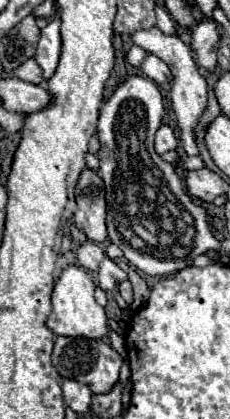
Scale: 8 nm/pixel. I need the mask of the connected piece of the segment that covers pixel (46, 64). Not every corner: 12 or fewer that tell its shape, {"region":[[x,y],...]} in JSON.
{"region":[[51,21],[37,45],[35,61],[49,79],[59,63],[61,21]]}

